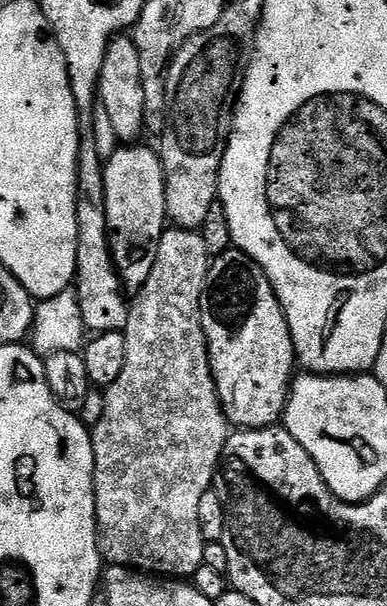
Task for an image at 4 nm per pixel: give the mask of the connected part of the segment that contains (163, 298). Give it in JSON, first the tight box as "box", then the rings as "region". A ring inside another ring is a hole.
{"box":[90,227,229,578],"region":[[[168,227],[161,238],[161,246],[157,246],[157,262],[153,262],[153,270],[141,290],[134,293],[129,304],[125,335],[125,367],[117,382],[105,389],[107,401],[105,412],[95,427],[90,429],[93,442],[93,462],[95,463],[95,531],[99,533],[99,555],[108,565],[117,568],[130,568],[144,574],[154,574],[160,578],[191,578],[203,562],[203,545],[201,522],[197,522],[197,510],[201,506],[201,498],[212,491],[217,480],[220,463],[223,459],[223,447],[229,435],[229,425],[217,394],[215,379],[211,373],[211,359],[207,349],[205,330],[201,326],[201,298],[207,281],[207,271],[211,269],[213,257],[205,250],[205,238],[198,231],[189,228]]]}

